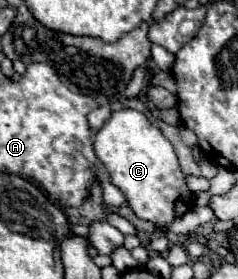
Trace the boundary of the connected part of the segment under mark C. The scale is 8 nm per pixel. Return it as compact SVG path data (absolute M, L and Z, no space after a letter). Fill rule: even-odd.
M113 111L95 135L95 155L111 173L113 185L117 185L125 193L129 207L135 211L137 217L165 227L175 217L181 217L187 211L191 197L185 191L185 175L179 169L175 149L163 137L159 127L155 127L141 111ZM179 199L181 209L175 207Z

